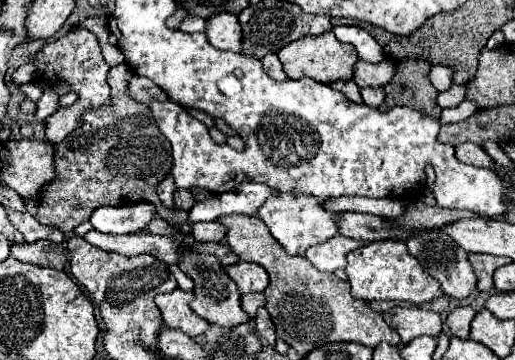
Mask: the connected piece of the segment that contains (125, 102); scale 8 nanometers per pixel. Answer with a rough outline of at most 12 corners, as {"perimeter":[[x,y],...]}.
{"perimeter":[[108,71],[110,105],[56,145],[36,219],[74,231],[102,205],[148,201],[170,141]]}

